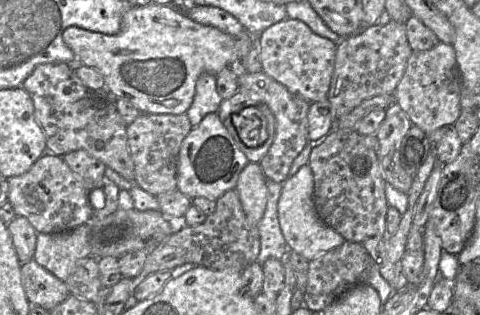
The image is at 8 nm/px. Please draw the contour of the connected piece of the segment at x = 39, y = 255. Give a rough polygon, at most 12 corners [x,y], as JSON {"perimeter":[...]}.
{"perimeter":[[84,223],[38,233],[33,259],[66,281],[91,256]]}

